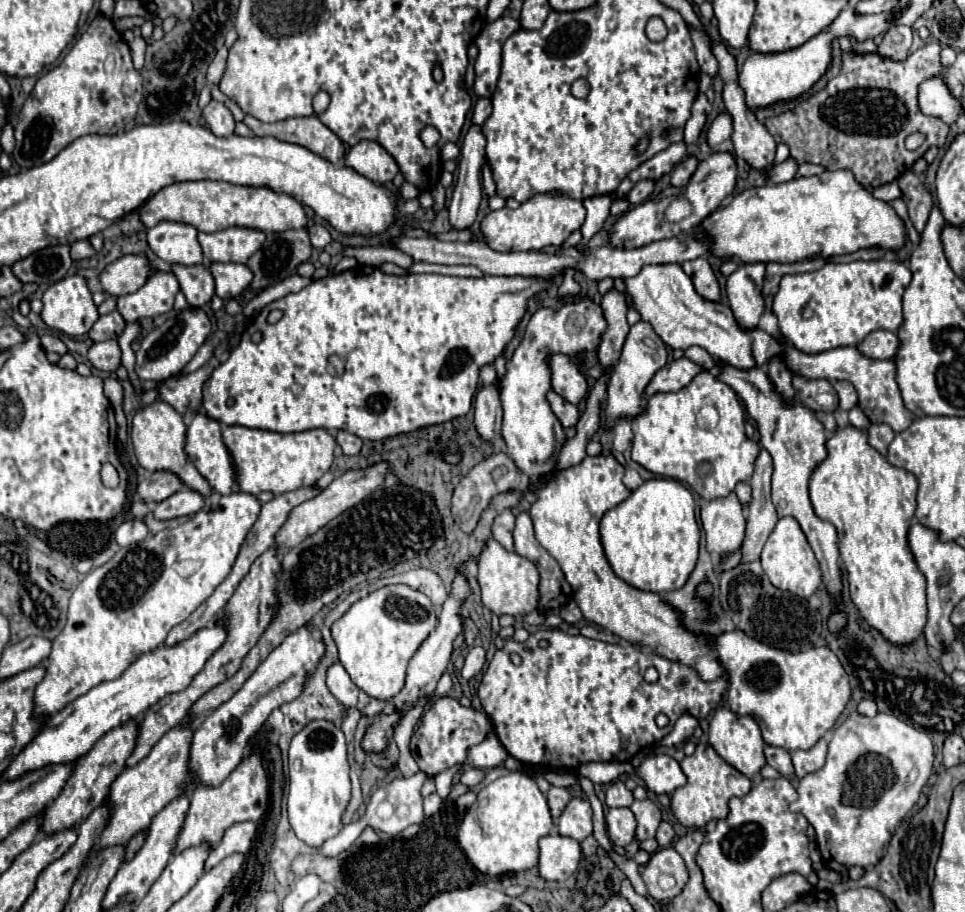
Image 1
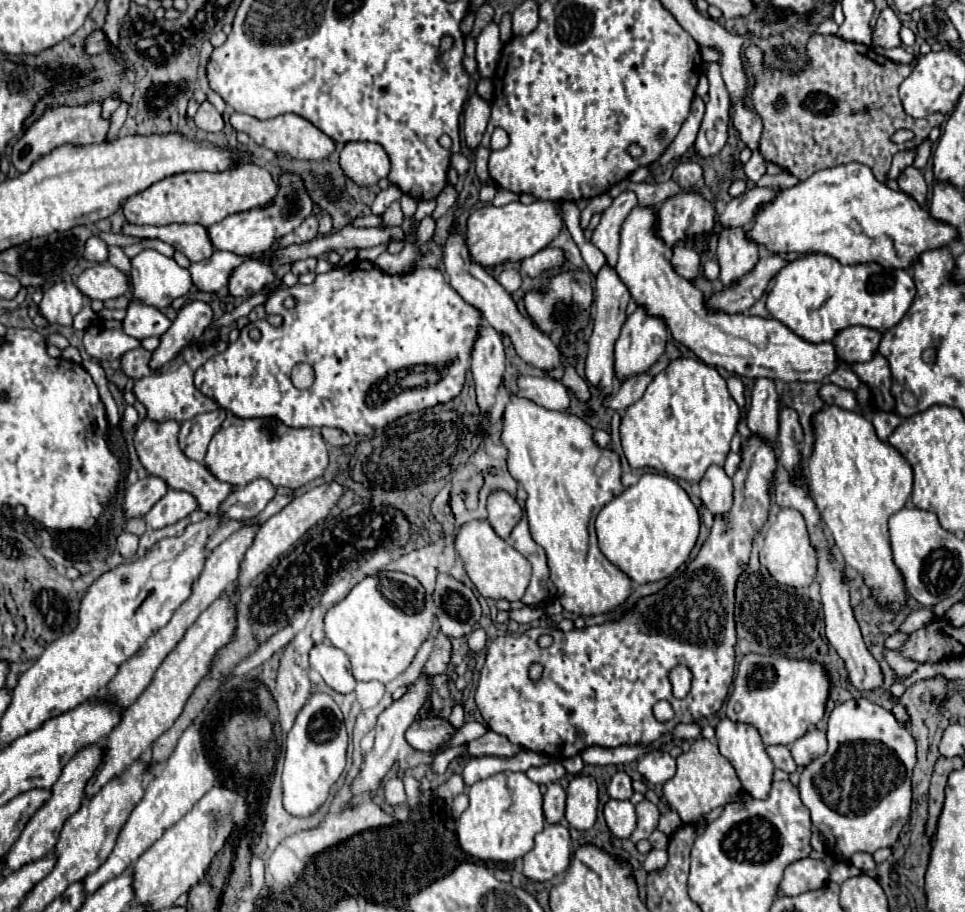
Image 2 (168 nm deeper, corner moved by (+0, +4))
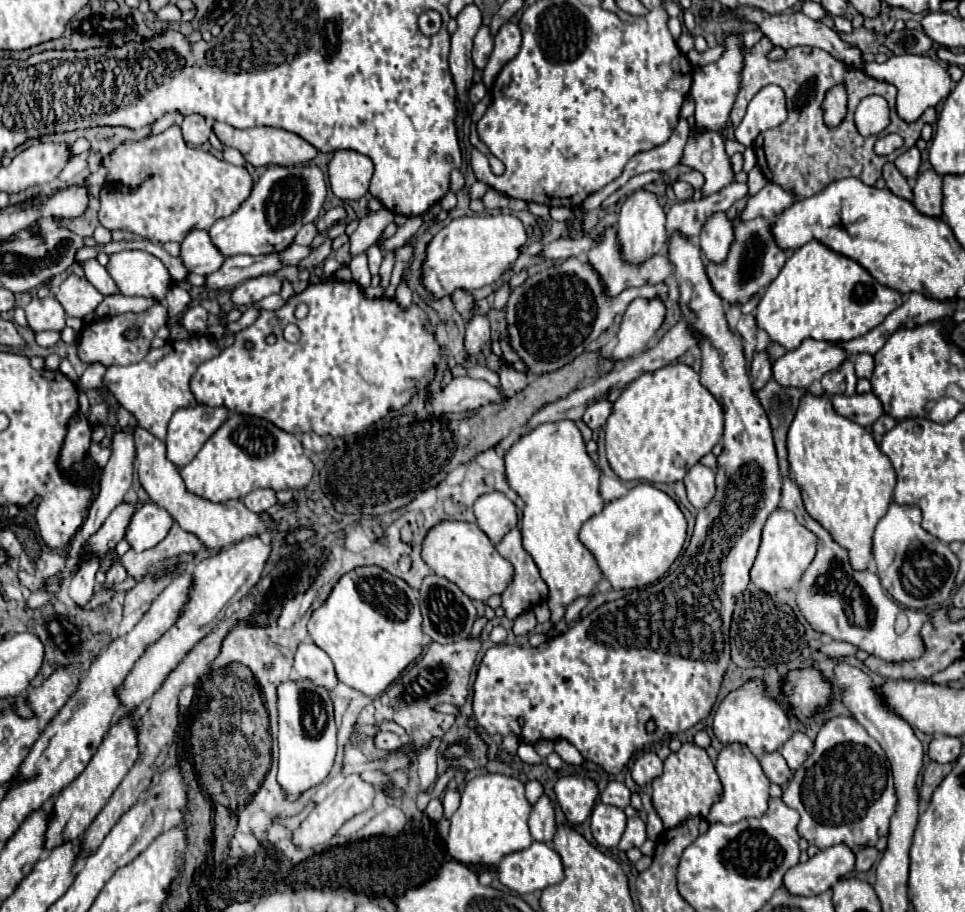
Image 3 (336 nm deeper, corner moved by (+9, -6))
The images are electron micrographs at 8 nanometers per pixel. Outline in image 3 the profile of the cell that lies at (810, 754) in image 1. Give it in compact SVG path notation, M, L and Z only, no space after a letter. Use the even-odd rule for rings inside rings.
M794 731L792 737L780 749L782 757L786 759L786 763L788 763L788 767L792 771L796 771L808 759L808 755L812 751L814 751L814 743L804 733L800 733L800 731Z

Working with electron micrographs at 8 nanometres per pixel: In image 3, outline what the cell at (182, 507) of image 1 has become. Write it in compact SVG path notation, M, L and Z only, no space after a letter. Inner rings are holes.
M144 503L134 511L124 539L134 551L146 551L168 535L172 523L174 519L166 509L158 507L156 503Z

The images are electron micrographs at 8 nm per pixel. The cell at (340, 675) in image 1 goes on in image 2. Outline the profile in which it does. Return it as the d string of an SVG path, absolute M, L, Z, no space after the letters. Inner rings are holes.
M327 643L315 645L309 655L311 669L321 673L323 681L337 693L351 693L355 689L355 679L351 675L351 665L347 655Z

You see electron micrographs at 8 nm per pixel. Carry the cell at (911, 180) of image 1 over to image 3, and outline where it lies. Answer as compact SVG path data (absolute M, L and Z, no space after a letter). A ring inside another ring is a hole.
M886 163L886 165L884 165L882 177L884 177L884 181L886 181L886 187L888 187L894 195L912 201L912 189L910 189L906 177L894 167L894 163Z

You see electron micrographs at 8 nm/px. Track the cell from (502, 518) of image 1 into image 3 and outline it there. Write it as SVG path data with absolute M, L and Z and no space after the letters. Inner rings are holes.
M500 491L478 497L478 501L474 503L474 513L478 527L490 537L494 545L518 523L516 505Z

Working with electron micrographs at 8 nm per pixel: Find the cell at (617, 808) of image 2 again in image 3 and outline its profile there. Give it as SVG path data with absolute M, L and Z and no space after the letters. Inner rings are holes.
M598 803L590 817L590 829L600 847L616 847L626 829L626 815L614 805Z

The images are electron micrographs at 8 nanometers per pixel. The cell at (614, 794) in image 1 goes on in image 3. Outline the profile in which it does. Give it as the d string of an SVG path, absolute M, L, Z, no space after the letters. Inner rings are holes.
M610 781L600 797L602 797L602 803L608 803L608 805L624 809L626 805L630 805L630 795L632 793L630 793L630 789L624 783Z

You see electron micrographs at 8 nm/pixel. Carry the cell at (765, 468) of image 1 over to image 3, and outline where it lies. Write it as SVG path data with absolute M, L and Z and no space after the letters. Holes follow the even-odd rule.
M756 351L754 359L750 363L750 381L754 391L762 389L764 383L772 377L772 361L766 351Z

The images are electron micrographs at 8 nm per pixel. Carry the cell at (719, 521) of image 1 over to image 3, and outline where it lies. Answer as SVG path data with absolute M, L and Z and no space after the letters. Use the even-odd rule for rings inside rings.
M702 463L692 465L684 477L684 487L686 487L686 495L688 501L696 507L702 509L706 507L714 493L716 493L716 485L714 485L714 471Z

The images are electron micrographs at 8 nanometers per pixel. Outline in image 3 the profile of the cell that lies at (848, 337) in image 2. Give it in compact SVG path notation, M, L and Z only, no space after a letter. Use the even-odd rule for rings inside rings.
M806 339L798 349L786 351L772 363L772 377L782 387L808 389L812 381L836 369L848 353L830 341Z

